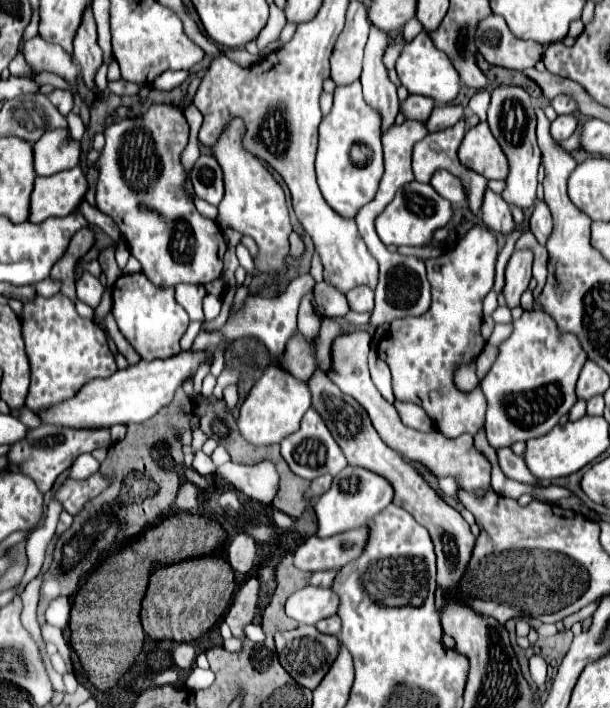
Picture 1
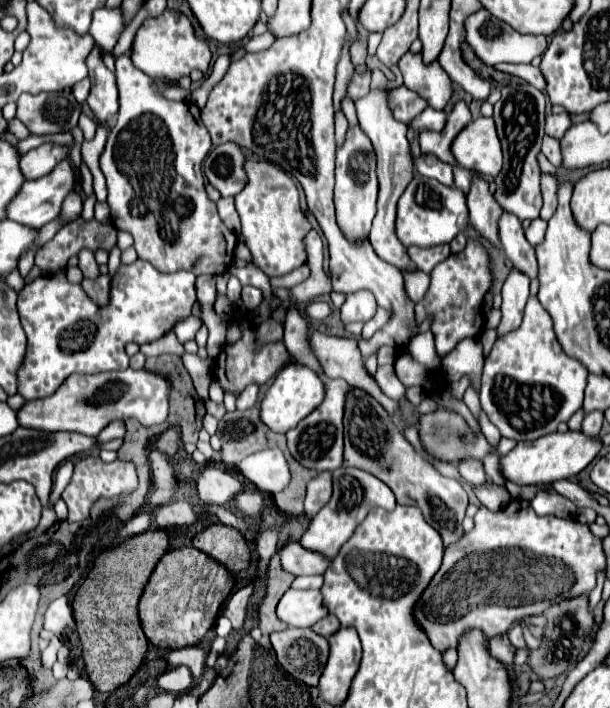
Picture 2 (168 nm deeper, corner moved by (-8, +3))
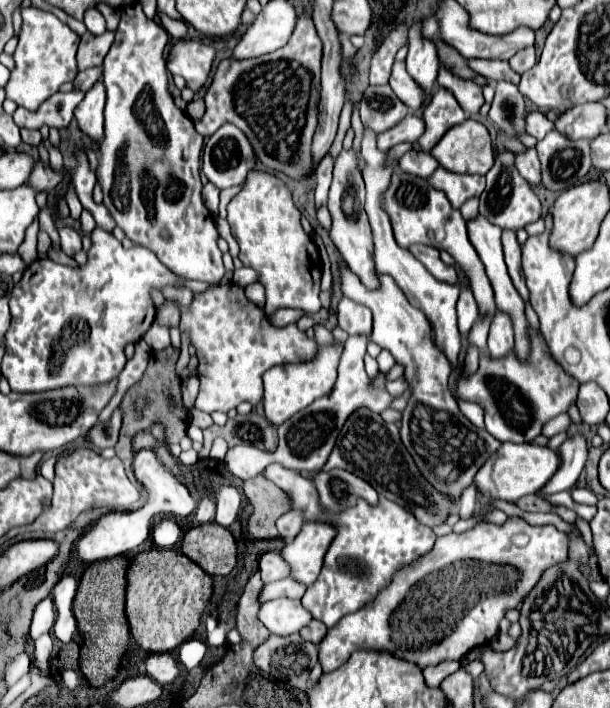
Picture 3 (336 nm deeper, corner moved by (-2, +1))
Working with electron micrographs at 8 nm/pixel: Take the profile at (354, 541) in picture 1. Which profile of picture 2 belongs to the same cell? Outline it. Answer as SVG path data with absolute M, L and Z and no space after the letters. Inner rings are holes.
M300 542L286 544L286 546L280 550L280 558L282 558L284 570L292 572L294 576L324 574L326 568L332 564L332 560L328 560L324 554L306 550Z

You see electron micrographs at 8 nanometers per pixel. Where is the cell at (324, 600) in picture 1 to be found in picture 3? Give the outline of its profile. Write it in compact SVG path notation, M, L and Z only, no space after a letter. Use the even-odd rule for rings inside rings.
M276 598L260 606L258 620L276 636L290 636L300 632L312 618L308 610L300 604L300 600L290 598Z

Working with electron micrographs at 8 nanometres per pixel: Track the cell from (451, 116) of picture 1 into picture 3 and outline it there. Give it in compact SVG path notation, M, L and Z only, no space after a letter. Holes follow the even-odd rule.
M408 114L394 128L390 128L382 134L376 134L376 144L378 144L380 152L386 152L400 142L416 142L420 138L420 134L422 134L422 118L416 114Z

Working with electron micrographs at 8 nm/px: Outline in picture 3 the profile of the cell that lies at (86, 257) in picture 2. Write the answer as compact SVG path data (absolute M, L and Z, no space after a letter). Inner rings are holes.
M62 226L58 230L60 234L60 246L62 250L68 254L68 256L74 256L76 252L82 250L82 244L80 244L80 234L72 228L72 226Z

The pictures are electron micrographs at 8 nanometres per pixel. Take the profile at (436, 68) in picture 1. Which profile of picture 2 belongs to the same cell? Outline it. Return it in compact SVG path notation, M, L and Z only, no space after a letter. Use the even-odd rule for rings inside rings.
M406 52L406 56L400 58L398 68L402 72L406 88L426 98L432 108L444 110L444 106L452 98L452 80L444 72L444 68L440 68L438 60L424 64L420 52Z

